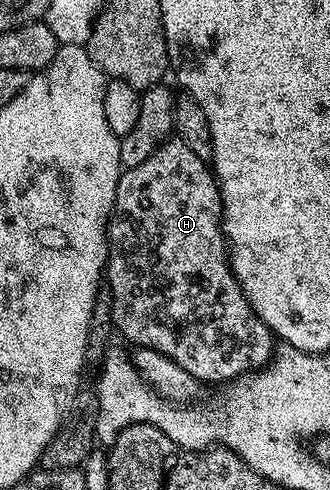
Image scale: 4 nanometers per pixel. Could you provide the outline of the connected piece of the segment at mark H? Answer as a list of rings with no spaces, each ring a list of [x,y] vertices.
[[[168,139],[161,145],[158,150],[152,155],[148,155],[148,159],[144,159],[144,163],[140,163],[140,167],[135,169],[123,169],[122,177],[118,180],[118,186],[116,187],[116,199],[114,200],[114,216],[110,222],[110,228],[108,230],[108,236],[110,239],[110,258],[106,260],[106,271],[104,274],[105,280],[108,282],[108,286],[111,289],[111,293],[114,296],[114,327],[119,334],[121,332],[128,340],[131,341],[131,346],[141,347],[143,349],[154,349],[157,353],[163,353],[168,359],[172,359],[180,367],[184,367],[184,371],[191,373],[195,381],[199,383],[205,383],[205,381],[218,381],[217,383],[229,383],[236,377],[241,377],[251,367],[262,367],[269,362],[275,348],[276,341],[270,332],[270,328],[262,322],[258,316],[252,311],[252,307],[248,303],[248,299],[242,294],[242,288],[238,286],[238,281],[234,277],[234,272],[230,270],[230,262],[228,260],[228,246],[226,244],[225,236],[222,232],[222,192],[218,190],[218,178],[214,176],[213,168],[208,166],[207,158],[196,155],[196,151],[192,151],[192,147],[188,147],[188,143],[179,141],[177,139]]]

